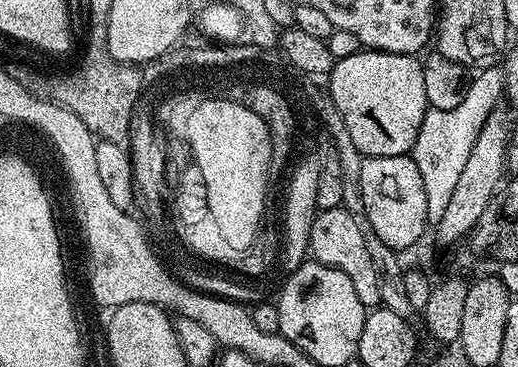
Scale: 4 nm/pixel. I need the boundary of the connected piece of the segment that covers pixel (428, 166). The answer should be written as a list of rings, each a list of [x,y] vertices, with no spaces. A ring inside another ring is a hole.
[[[475,98],[475,102],[461,100],[457,108],[428,109],[426,116],[421,120],[421,132],[417,132],[417,140],[410,155],[417,164],[417,172],[421,172],[421,180],[425,184],[428,219],[438,220],[444,214],[457,180],[469,161],[469,152],[473,152],[473,143],[476,142],[484,124],[483,102],[479,102],[479,98]]]

